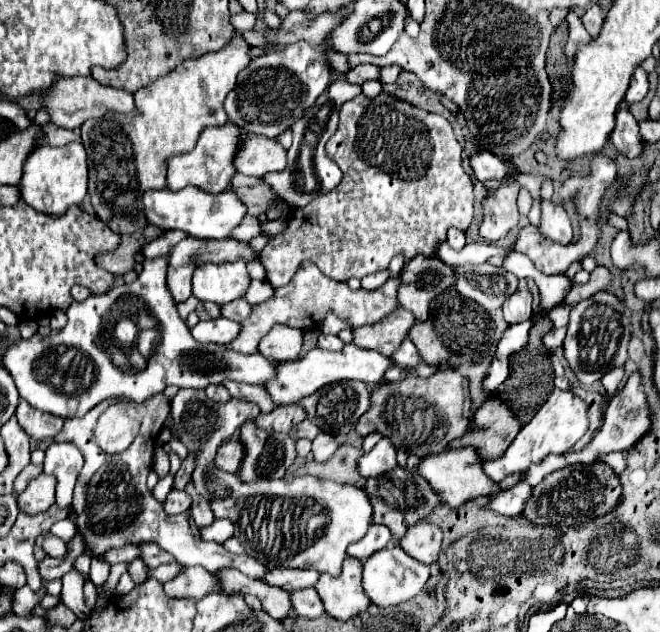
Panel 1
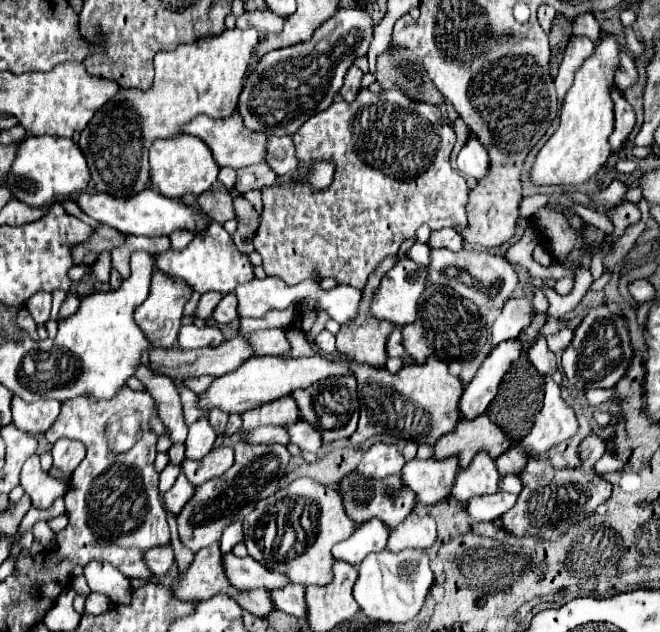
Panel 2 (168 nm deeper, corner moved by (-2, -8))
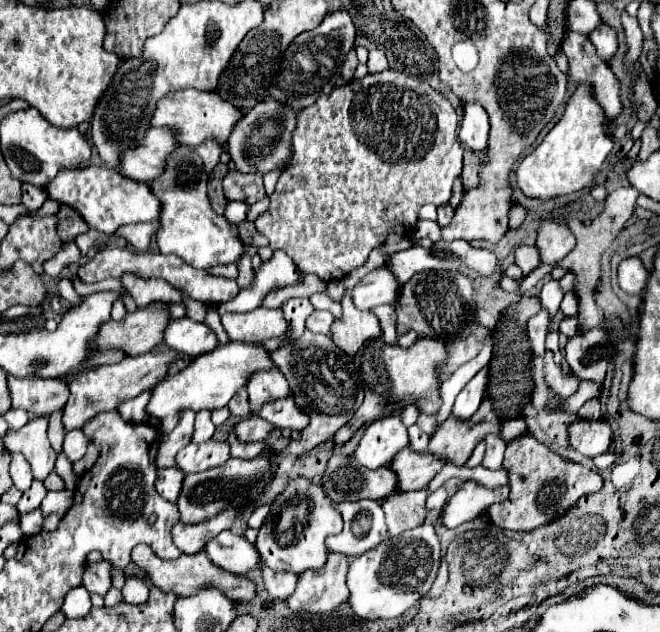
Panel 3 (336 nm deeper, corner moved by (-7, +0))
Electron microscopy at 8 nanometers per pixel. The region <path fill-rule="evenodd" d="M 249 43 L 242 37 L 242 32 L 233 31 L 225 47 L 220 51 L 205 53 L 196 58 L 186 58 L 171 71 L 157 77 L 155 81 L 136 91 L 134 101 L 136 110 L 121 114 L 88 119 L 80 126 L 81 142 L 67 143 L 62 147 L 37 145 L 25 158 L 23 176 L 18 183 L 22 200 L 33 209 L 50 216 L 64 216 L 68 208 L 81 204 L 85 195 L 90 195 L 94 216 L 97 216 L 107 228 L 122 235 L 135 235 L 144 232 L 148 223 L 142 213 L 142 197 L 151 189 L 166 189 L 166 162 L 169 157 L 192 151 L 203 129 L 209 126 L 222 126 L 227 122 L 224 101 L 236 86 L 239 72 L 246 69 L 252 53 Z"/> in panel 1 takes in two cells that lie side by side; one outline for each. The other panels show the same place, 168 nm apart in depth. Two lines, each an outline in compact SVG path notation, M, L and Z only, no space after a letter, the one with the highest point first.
M233 31L225 47L220 51L205 53L196 58L186 58L171 71L157 77L155 81L136 91L134 101L136 110L121 114L88 119L80 126L81 143L87 152L88 195L90 195L94 216L97 216L107 228L122 235L135 235L144 232L148 223L142 213L142 197L151 189L166 189L166 162L169 157L192 151L203 129L209 126L222 126L227 122L224 101L236 86L239 72L246 69L251 61L252 53L249 43L242 37L242 32Z
M67 143L62 147L37 145L25 158L23 176L18 183L22 200L33 209L50 216L64 216L68 208L81 204L88 193L87 152L82 143Z

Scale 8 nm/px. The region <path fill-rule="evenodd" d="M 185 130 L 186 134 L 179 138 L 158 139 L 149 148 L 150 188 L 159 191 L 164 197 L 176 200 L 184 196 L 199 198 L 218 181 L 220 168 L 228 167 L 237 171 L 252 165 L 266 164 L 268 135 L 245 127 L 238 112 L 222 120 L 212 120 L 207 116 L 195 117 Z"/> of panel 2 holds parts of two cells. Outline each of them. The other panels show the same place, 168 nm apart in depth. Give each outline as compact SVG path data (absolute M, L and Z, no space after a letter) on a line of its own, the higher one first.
M238 112L222 120L212 120L207 116L195 117L195 120L192 120L185 130L186 134L199 137L207 144L220 168L228 167L237 171L252 165L266 164L268 135L251 131L245 127Z
M184 134L174 140L158 139L149 148L150 188L159 191L164 197L180 200L184 196L195 196L208 192L217 182L220 167L217 165L211 149L199 137Z

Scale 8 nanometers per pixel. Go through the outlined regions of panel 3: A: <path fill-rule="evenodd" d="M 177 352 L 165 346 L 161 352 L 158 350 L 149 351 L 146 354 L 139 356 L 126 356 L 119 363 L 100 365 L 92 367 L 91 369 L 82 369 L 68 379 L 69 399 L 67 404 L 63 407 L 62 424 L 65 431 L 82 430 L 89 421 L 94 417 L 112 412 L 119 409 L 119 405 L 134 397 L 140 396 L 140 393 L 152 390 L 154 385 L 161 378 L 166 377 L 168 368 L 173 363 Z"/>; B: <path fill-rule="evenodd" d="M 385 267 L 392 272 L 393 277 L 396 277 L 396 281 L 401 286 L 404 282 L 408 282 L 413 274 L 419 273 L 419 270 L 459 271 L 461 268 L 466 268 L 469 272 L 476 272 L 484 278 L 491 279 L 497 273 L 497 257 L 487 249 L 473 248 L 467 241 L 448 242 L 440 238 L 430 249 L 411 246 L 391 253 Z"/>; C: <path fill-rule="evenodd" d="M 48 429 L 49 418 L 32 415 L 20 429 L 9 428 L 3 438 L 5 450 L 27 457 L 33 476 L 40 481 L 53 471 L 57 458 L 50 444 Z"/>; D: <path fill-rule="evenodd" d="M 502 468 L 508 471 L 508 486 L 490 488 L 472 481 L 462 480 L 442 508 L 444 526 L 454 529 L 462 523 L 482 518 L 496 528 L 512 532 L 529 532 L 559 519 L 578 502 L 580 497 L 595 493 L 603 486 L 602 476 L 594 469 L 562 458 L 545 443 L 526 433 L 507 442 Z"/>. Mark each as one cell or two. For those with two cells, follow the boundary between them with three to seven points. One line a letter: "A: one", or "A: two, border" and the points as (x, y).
A: one
B: one
C: one
D: two, border (508, 485), (507, 496), (500, 502), (492, 504), (486, 510), (485, 515)

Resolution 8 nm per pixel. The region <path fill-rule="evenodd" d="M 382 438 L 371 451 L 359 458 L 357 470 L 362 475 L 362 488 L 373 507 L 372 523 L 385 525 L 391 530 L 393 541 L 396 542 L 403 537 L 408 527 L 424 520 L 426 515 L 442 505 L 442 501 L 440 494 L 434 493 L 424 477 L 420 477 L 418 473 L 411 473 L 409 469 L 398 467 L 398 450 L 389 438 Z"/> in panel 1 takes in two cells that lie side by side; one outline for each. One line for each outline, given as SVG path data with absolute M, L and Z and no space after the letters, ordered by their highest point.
M384 436L382 438L371 451L367 451L357 462L357 470L363 480L379 477L398 466L396 461L398 450L392 445L389 438Z
M398 466L379 477L363 480L362 488L373 507L372 523L383 524L390 529L395 542L403 537L408 527L424 520L426 515L442 505L440 494L434 493L424 477Z

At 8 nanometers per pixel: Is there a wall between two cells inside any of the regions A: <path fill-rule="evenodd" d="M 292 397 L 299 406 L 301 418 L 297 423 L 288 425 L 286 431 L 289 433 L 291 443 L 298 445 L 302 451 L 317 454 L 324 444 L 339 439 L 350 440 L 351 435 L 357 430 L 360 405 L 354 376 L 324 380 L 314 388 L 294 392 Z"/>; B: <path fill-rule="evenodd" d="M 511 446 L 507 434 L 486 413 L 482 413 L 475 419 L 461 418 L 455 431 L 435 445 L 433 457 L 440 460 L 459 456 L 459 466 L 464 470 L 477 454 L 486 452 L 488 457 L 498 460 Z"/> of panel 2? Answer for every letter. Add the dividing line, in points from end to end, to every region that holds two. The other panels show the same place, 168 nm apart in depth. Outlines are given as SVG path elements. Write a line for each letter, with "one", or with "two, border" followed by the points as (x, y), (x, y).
A: two, border (301, 418), (306, 419), (317, 429), (324, 443)
B: one

